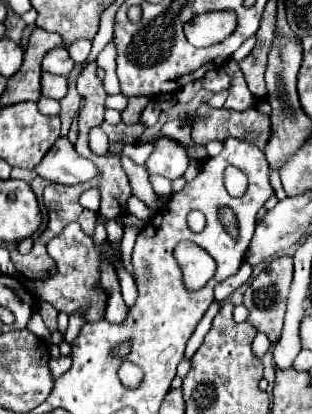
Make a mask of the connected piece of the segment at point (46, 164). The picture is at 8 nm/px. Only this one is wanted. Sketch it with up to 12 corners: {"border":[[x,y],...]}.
{"border":[[60,137],[34,169],[62,185],[98,175],[96,165]]}

